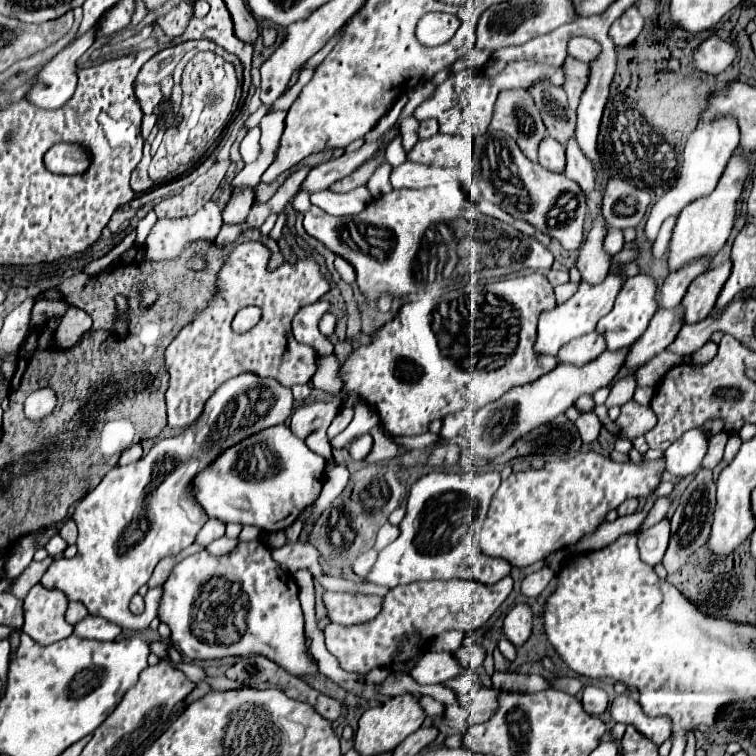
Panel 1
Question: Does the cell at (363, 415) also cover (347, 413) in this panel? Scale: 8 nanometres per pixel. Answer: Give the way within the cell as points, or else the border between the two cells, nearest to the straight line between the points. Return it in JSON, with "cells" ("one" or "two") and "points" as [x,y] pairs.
{"cells":"two","points":[[330,439],[334,438],[335,436],[343,432],[347,428],[347,426],[352,422],[354,417],[353,408]]}

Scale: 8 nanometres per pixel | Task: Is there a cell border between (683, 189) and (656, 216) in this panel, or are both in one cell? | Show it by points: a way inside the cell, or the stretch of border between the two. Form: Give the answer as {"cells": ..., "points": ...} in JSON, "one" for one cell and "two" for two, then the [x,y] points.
{"cells":"one","points":[[669,200]]}

